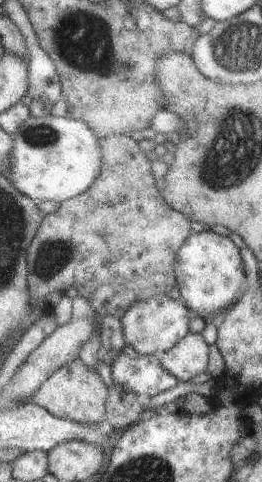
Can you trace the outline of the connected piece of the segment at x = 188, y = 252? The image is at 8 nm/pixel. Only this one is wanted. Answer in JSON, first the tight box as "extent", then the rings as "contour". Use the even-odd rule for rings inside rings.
{"extent":[174,227,246,322],"contour":[[[195,227],[176,253],[174,275],[185,306],[205,321],[217,322],[234,307],[246,289],[246,267],[239,248],[229,237],[204,227]]]}

